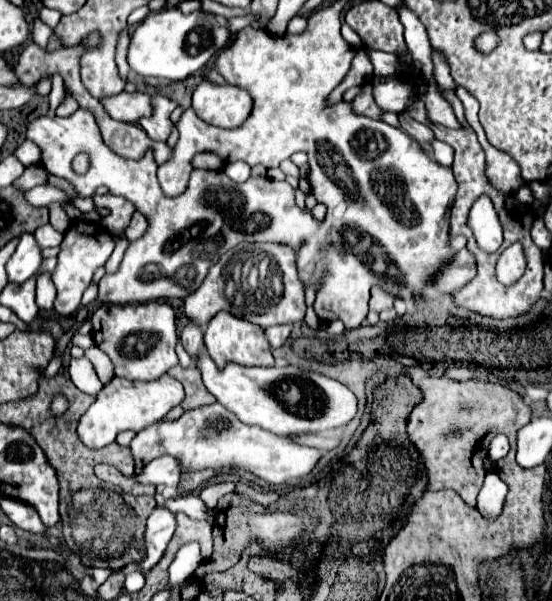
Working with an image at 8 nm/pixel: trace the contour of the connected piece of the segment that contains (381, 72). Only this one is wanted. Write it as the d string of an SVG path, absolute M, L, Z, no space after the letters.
M365 47L365 53L367 53L369 61L373 63L374 76L388 77L395 75L398 72L396 62L394 62L394 60L390 60L390 53L369 49L369 47Z

